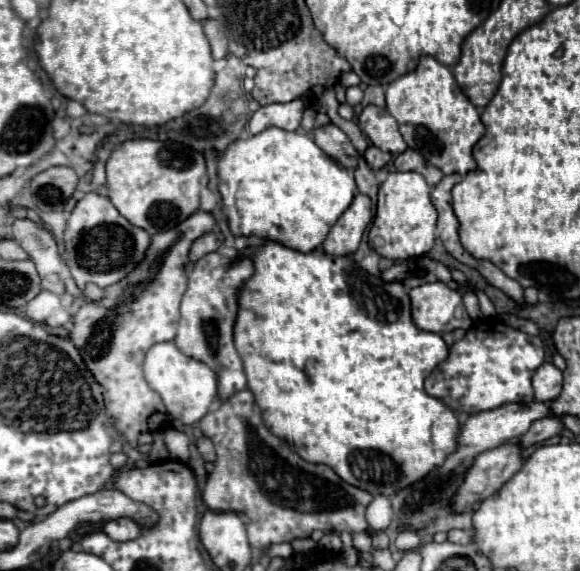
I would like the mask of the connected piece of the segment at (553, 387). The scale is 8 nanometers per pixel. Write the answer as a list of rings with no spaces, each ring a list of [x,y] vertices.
[[[544,362],[534,378],[532,378],[532,384],[534,384],[534,394],[536,394],[536,400],[542,400],[542,402],[552,402],[560,396],[562,392],[562,372],[554,366],[554,364],[548,364]]]

